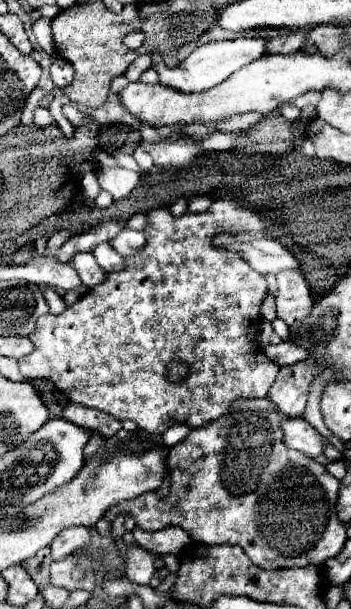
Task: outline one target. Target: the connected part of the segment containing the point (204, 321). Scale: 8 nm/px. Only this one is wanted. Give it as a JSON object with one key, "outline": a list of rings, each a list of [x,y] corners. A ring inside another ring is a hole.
{"outline":[[[216,200],[212,202],[212,206],[202,212],[202,214],[190,214],[186,212],[184,216],[180,218],[174,218],[168,208],[160,208],[160,210],[154,210],[154,212],[148,212],[148,228],[144,230],[146,232],[146,246],[142,248],[142,252],[138,252],[136,256],[130,256],[126,258],[126,268],[122,272],[114,272],[106,278],[104,284],[100,286],[94,286],[92,290],[88,290],[88,294],[84,298],[80,298],[76,304],[68,306],[66,312],[62,312],[60,316],[54,316],[54,314],[46,314],[42,318],[38,318],[38,324],[36,324],[36,330],[28,336],[32,342],[34,342],[34,352],[30,356],[24,356],[18,360],[20,364],[20,374],[26,376],[26,380],[32,380],[32,378],[44,378],[44,380],[52,380],[58,390],[62,390],[68,400],[72,404],[82,404],[86,408],[96,408],[96,410],[102,410],[118,420],[134,420],[142,430],[146,432],[152,432],[152,434],[162,434],[166,432],[170,426],[174,424],[184,424],[188,428],[200,428],[204,424],[208,424],[208,420],[216,420],[220,416],[224,416],[232,402],[236,398],[242,398],[242,396],[252,396],[252,398],[266,398],[268,396],[268,390],[272,386],[272,382],[276,380],[276,374],[280,370],[278,364],[274,364],[272,360],[268,360],[266,356],[262,356],[262,350],[256,342],[256,336],[258,336],[258,328],[262,324],[262,318],[260,318],[260,304],[262,300],[266,298],[268,294],[268,286],[266,286],[266,280],[262,274],[254,272],[236,252],[230,252],[230,250],[220,250],[214,246],[214,236],[218,232],[230,232],[230,234],[238,234],[238,230],[242,232],[248,232],[252,236],[268,236],[270,228],[272,228],[272,220],[268,220],[264,214],[256,214],[252,212],[250,208],[242,206],[240,202],[236,200]],[[170,360],[188,360],[190,364],[190,374],[188,378],[182,382],[182,384],[172,384],[168,382],[166,378],[166,364]]]}

